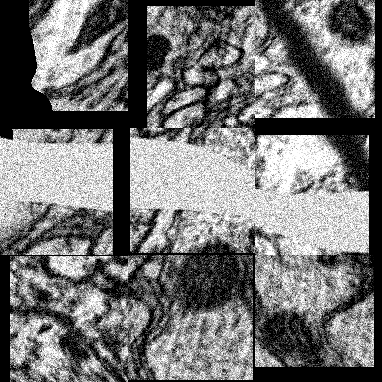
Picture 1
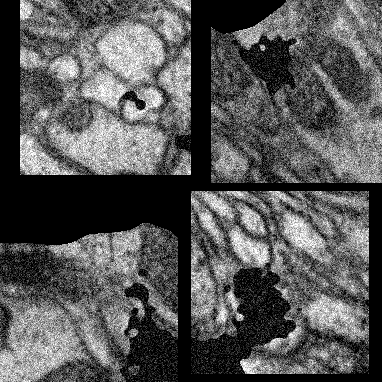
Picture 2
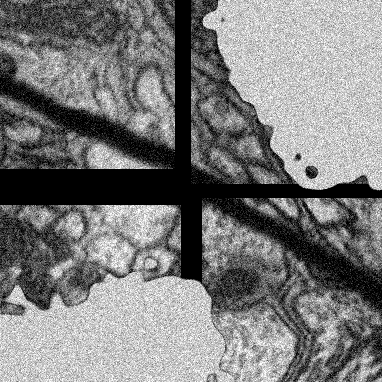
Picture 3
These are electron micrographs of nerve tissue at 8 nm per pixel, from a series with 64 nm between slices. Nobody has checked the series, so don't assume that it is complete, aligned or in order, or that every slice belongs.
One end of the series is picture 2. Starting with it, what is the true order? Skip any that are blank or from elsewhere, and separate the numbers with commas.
2, 3, 1

